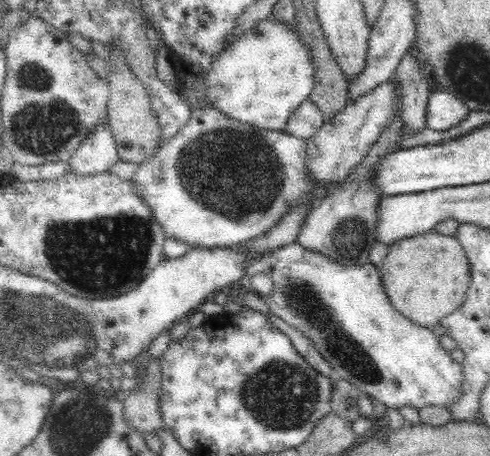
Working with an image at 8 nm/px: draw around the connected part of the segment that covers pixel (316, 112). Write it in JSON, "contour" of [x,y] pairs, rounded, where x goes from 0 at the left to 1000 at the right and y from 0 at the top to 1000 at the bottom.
{"contour":[[[629,215],[592,252],[578,285],[624,307],[649,289],[661,263],[655,241]]]}

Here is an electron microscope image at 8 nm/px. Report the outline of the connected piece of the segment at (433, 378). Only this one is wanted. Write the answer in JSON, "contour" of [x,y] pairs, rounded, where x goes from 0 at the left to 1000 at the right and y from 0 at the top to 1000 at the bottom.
{"contour":[[[596,533],[510,568],[496,599],[494,636],[512,640],[514,607],[535,599],[557,618],[557,636],[541,662],[557,689],[627,737],[673,796],[682,820],[714,838],[727,862],[761,871],[773,893],[808,897],[829,888],[851,897],[878,888],[912,897],[939,866],[945,796],[920,783],[920,770],[902,761],[880,719],[845,708],[802,673],[780,629],[778,596],[759,577],[702,583],[649,550],[624,550],[614,535]]]}

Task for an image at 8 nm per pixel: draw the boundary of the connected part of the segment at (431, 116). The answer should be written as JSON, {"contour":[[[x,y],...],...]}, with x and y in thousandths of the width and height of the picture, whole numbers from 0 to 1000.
{"contour":[[[902,195],[882,202],[869,232],[869,276],[886,287],[908,287],[951,259],[959,237],[939,217]]]}

